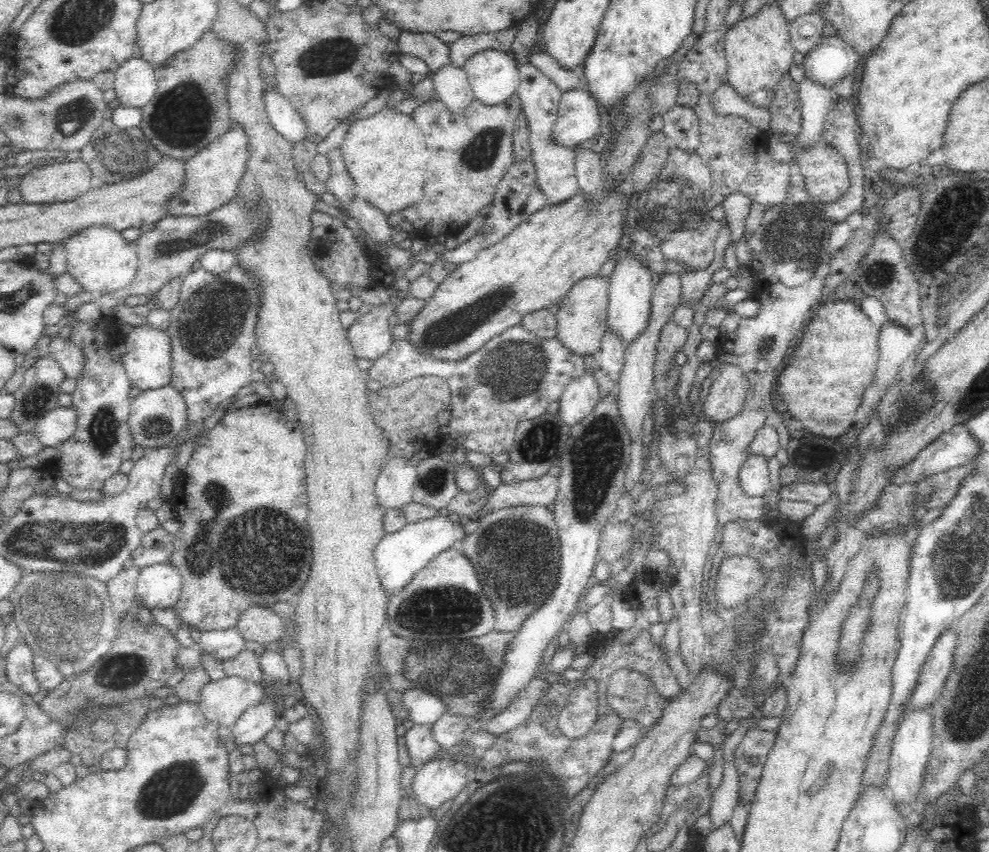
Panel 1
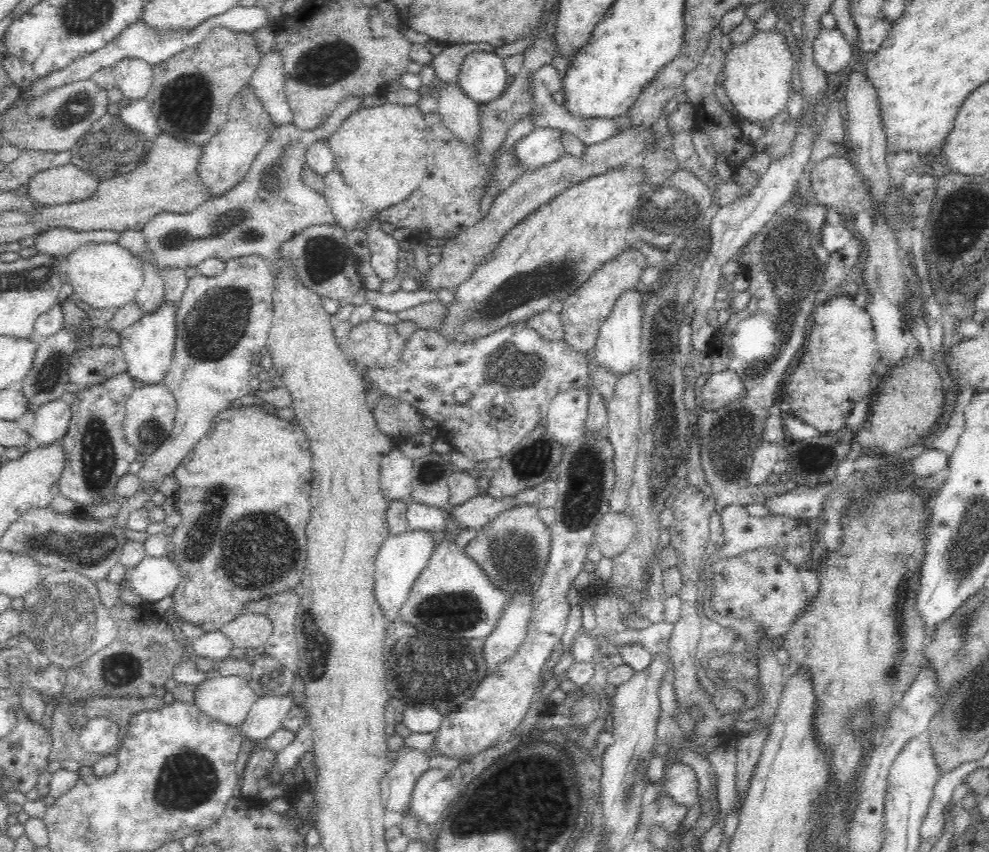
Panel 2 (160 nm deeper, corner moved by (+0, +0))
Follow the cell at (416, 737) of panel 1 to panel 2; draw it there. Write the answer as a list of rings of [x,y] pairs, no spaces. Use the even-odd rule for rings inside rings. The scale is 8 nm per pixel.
[[[406,743],[397,751],[398,757],[386,771],[390,794],[385,807],[388,811],[403,813],[410,809],[411,792],[416,780],[430,768],[430,757],[428,751]]]

